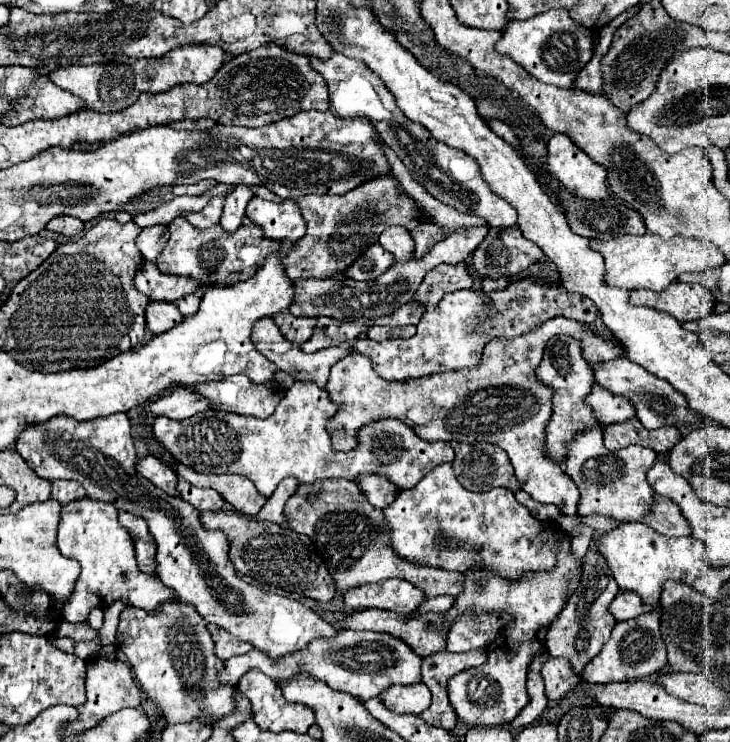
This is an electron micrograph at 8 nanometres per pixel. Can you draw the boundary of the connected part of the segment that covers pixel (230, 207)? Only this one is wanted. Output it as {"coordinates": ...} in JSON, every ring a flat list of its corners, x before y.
{"coordinates":[[238,185,230,195,226,195,224,211,222,211,222,219,220,219,220,225,226,231,236,231,240,227,240,223,244,219,244,209,252,197,254,197,254,193,250,193,250,187,246,187,246,185]]}

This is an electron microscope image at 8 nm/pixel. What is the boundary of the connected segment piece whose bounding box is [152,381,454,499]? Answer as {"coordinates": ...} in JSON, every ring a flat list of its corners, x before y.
{"coordinates":[[296,381,278,403,276,411,268,419,242,417,228,411,204,411,184,421,172,421,168,417,156,417,154,437,186,467,198,473,234,473,248,477,262,497,272,497,278,483,294,475,300,483,314,483,318,479,350,479,360,473,386,475,398,489,410,489,420,483,434,467,450,463,454,449,444,443,422,441,396,419,384,419,366,425,358,433,358,447,340,453,332,449,326,421,336,413,336,405,328,399,328,393,310,381]]}

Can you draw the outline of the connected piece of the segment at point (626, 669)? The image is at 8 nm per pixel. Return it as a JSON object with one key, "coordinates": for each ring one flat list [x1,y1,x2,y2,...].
{"coordinates":[[658,611,640,615,630,621,616,623,612,629,610,639,602,647,602,651,586,663,584,667,584,681,588,683,614,683,614,681,638,681,650,677,664,669,668,663,666,659,666,645,660,635,660,615]]}

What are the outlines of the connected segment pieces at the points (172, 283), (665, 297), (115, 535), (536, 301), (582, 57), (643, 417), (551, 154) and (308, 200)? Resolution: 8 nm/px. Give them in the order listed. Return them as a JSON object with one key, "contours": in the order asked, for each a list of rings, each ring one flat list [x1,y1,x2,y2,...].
{"contours":[[[142,261,144,265,136,271,134,285,152,301,168,301,174,303,176,299,196,293,198,287,202,287,200,281,194,281,190,277,176,277,162,273,154,263]],[[680,281,670,283,664,291,652,293,648,289,630,291,632,305,644,305,658,311,666,311,680,323,704,319,714,311,714,297,702,285,684,285]],[[84,497,64,505,58,523,58,549,64,557,76,559,82,567,76,589,62,609,68,623,82,623,88,619,88,613,94,607,106,609,118,599,126,599,132,607,152,611,174,597,174,591,154,575,140,573,132,535,118,523,118,509,112,503]],[[526,277,510,283,504,291,476,293,474,289,470,289,448,293,440,299,440,303,434,309,422,315,418,323,418,333,414,337,388,339,384,343,376,343,372,339,358,339,356,345,352,345,352,353,366,355,372,361,372,369,378,377,386,381,404,383,408,379,476,367,482,359,482,351,488,341,496,337,520,337,552,317,594,323,596,315,596,305,580,293,566,291,560,283,542,283,534,277]],[[550,9,532,19,508,21,500,41,496,43,500,53,510,55,536,79,566,89,572,89,572,77,576,77,576,73,580,73,580,69,592,59,592,47,594,33,576,23,566,9]],[[626,357,620,359,612,359,606,363,600,363,594,367,594,377,600,385,604,385,606,389,610,389,616,395,628,397,634,407,636,407,636,417,640,419,640,423,646,429,656,429,656,427,666,427,666,425,678,425,678,423,702,423,704,417,700,417,698,413,694,413,692,409,688,409,688,401,684,395,680,395,680,391,676,391,668,381,658,379,656,375,648,373,644,367,632,363]],[[556,133,548,141,548,169,578,197,610,197,606,189,606,169,600,163,594,163,564,133]],[[392,173,370,179,344,195,306,195,294,201,306,219,308,231,296,241,294,249,282,261,286,277,292,281,310,277,326,279,336,273,344,273,344,269,352,265,364,249,378,243,378,237,386,227,402,225,412,231,420,223,418,205,402,191]]]}

